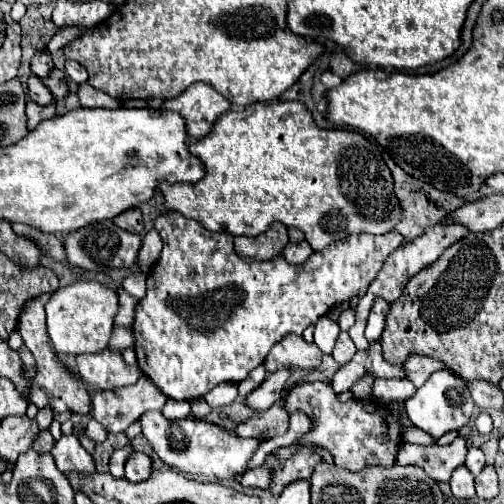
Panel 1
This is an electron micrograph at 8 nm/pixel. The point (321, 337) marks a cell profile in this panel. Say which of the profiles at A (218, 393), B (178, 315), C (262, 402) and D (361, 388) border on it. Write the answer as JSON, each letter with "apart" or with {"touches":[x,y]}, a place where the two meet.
{"A":"apart","B":{"touches":[320,318]},"C":"apart","D":"apart"}

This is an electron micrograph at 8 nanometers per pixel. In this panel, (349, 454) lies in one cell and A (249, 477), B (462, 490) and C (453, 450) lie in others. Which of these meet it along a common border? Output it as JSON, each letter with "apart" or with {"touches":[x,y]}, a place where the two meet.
{"A":{"touches":[269,475]},"B":"apart","C":{"touches":[398,452]}}

